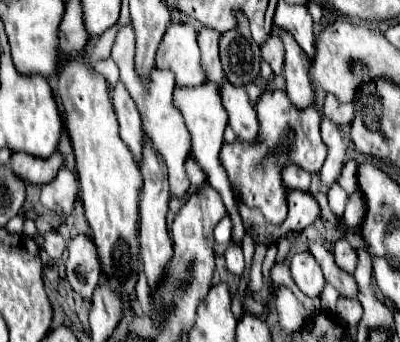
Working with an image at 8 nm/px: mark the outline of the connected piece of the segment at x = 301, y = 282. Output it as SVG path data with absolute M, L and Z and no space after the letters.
M298 252L298 254L294 254L290 270L292 270L292 278L294 278L296 286L306 296L318 298L322 294L322 290L324 290L322 268L320 268L320 264L316 262L316 258L310 252Z

